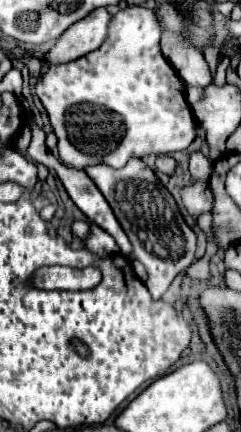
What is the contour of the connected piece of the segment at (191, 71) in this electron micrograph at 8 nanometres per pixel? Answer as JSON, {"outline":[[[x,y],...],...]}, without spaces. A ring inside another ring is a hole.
{"outline":[[[163,33],[161,49],[187,87],[207,87],[211,83],[211,73],[203,53],[193,43],[181,39],[177,33]]]}

